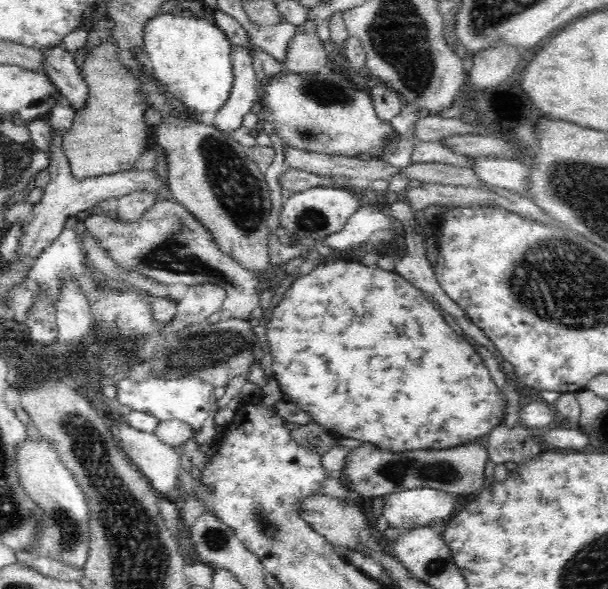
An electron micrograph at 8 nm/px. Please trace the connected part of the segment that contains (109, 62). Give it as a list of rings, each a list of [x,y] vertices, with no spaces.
[[[108,37],[108,41],[87,55],[81,67],[81,74],[88,84],[87,105],[84,110],[76,112],[72,127],[62,136],[72,175],[83,182],[89,177],[130,168],[148,144],[156,143],[153,128],[147,127],[144,120],[148,106],[141,81],[122,65],[117,49],[112,38]]]

